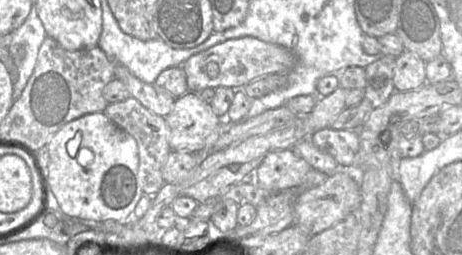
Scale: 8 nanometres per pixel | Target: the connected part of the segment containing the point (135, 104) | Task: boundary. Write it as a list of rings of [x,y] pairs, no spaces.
[[[131,96],[121,102],[109,103],[104,113],[114,124],[136,140],[140,185],[145,195],[154,196],[164,184],[162,167],[172,151],[168,143],[168,127],[165,118],[152,113]]]

